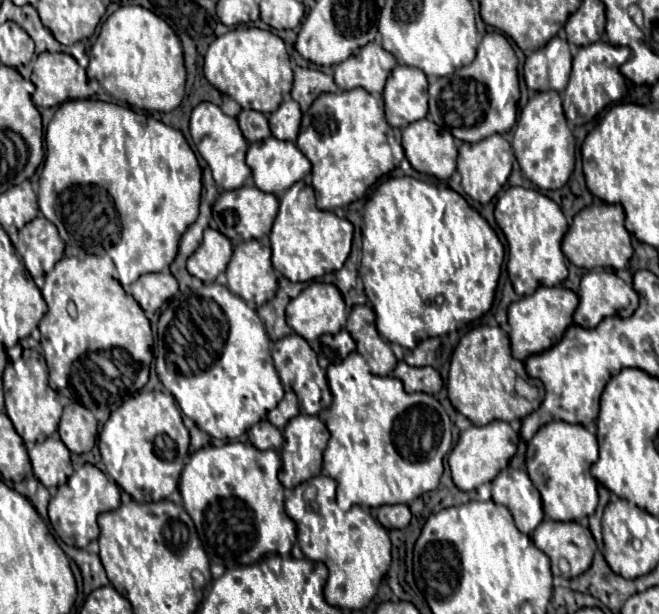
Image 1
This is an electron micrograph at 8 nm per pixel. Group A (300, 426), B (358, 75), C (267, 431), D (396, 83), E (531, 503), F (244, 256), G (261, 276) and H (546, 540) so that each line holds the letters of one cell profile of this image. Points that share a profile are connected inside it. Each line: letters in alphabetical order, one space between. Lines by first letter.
A
B
C
D
E
F G
H

